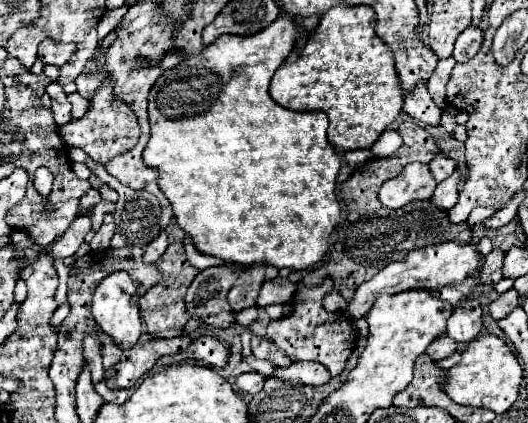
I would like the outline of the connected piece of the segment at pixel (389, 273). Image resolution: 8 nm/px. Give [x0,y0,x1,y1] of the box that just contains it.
[346,242,482,320]

